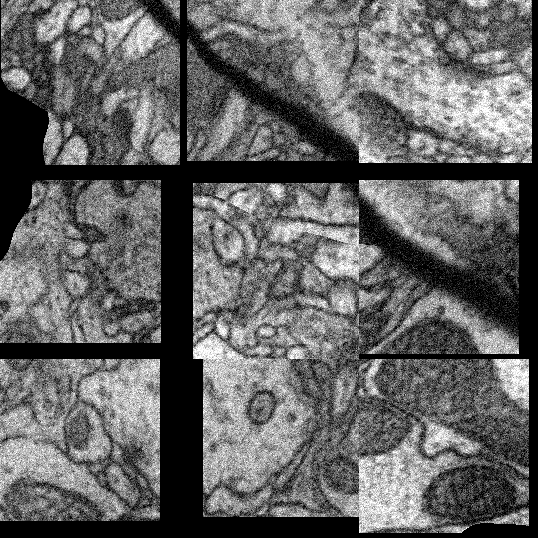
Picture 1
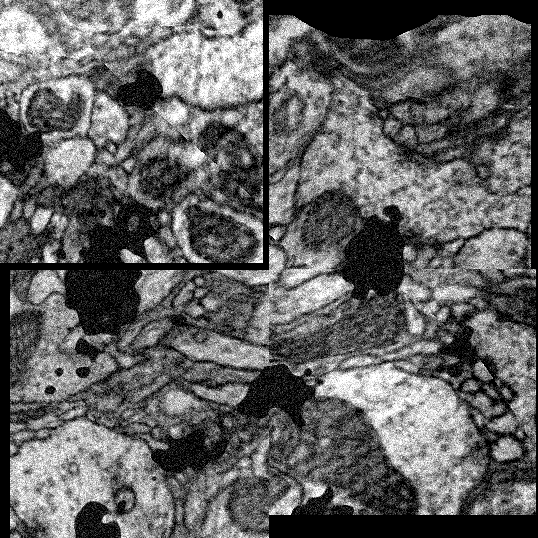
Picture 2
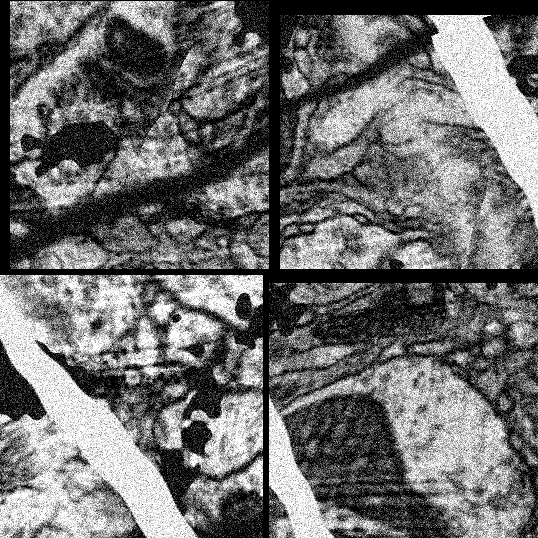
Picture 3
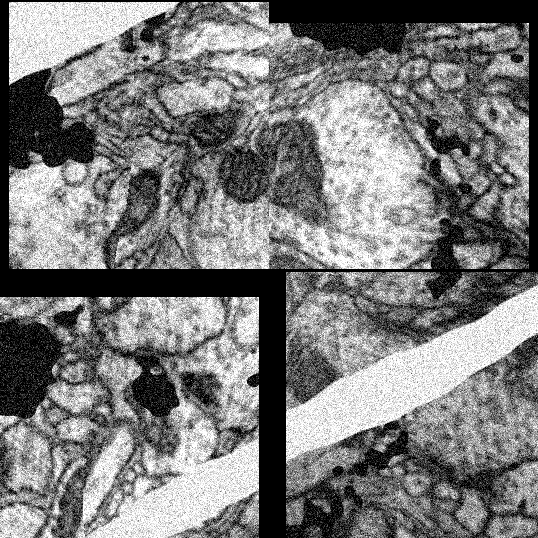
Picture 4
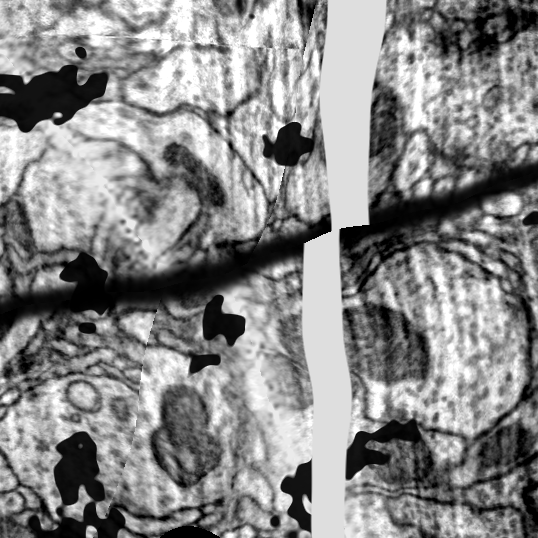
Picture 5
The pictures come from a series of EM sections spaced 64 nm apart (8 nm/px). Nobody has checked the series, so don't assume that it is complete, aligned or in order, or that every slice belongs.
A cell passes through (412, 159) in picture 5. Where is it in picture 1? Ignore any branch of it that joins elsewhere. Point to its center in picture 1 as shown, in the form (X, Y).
(424, 143)

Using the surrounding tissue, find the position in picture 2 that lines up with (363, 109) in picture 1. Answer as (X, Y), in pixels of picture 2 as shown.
(326, 213)

